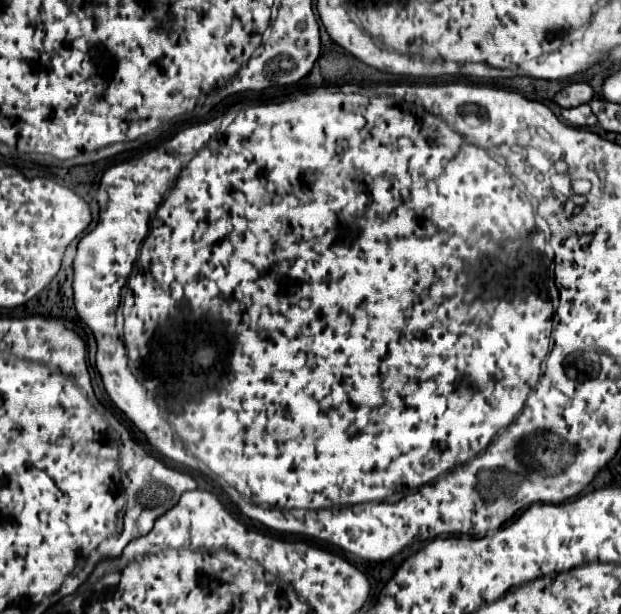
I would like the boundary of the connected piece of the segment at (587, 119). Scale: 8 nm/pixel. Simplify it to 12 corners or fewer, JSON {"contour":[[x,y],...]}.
{"contour":[[589,104],[567,108],[561,116],[579,128],[597,124]]}

